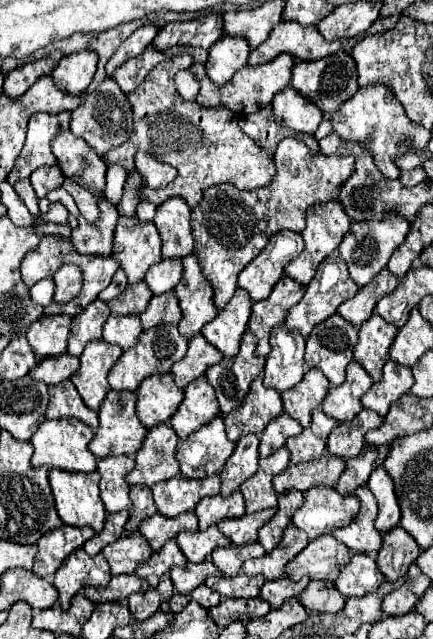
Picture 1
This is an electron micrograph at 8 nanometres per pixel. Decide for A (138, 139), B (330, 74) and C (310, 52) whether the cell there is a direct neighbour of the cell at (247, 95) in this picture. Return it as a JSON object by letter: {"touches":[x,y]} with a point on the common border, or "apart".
{"A":{"touches":[218,106]},"B":{"touches":[291,73]},"C":{"touches":[273,59]}}

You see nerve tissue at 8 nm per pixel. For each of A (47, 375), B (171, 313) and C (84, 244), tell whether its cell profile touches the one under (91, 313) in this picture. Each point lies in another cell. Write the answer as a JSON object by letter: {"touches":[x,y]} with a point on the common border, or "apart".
{"A":{"touches":[72,355]},"B":"apart","C":"apart"}

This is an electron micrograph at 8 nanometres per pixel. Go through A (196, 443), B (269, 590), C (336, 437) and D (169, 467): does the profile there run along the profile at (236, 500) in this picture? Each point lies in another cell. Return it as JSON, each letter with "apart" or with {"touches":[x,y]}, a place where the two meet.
{"A":"apart","B":"apart","C":"apart","D":"apart"}

